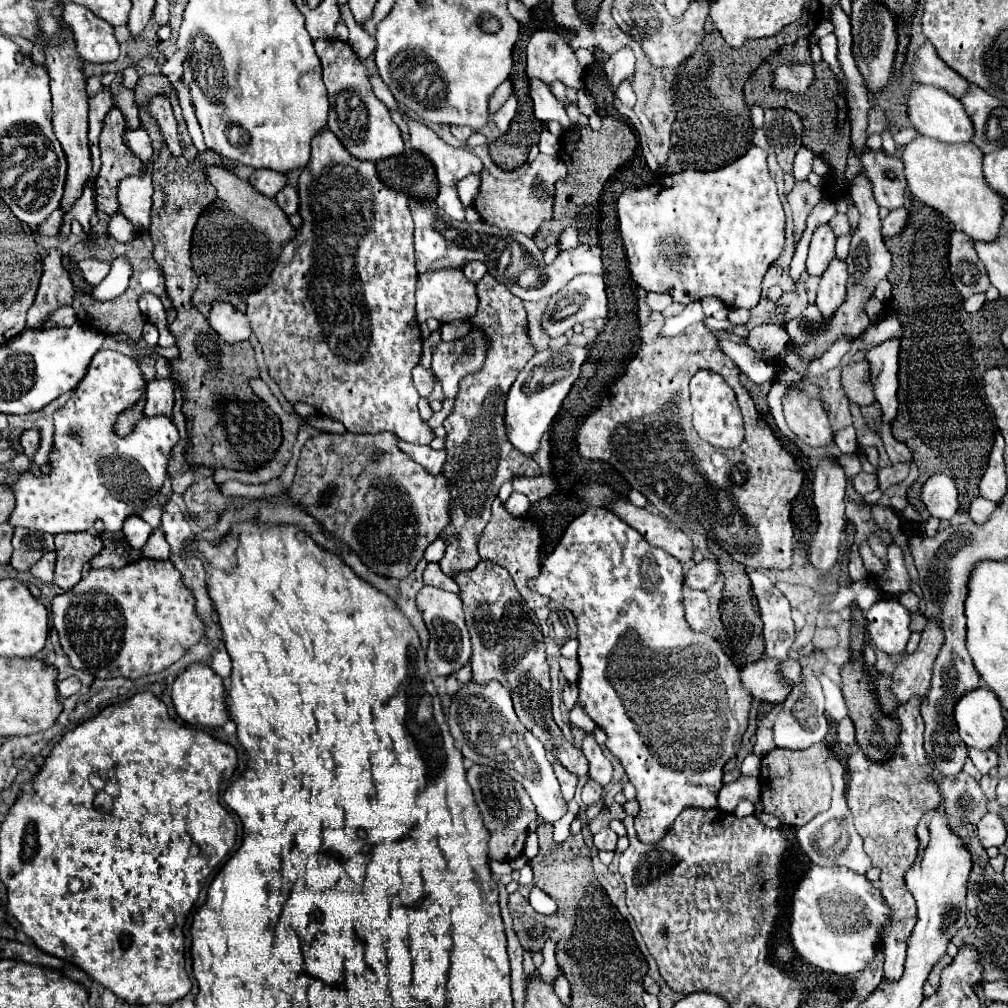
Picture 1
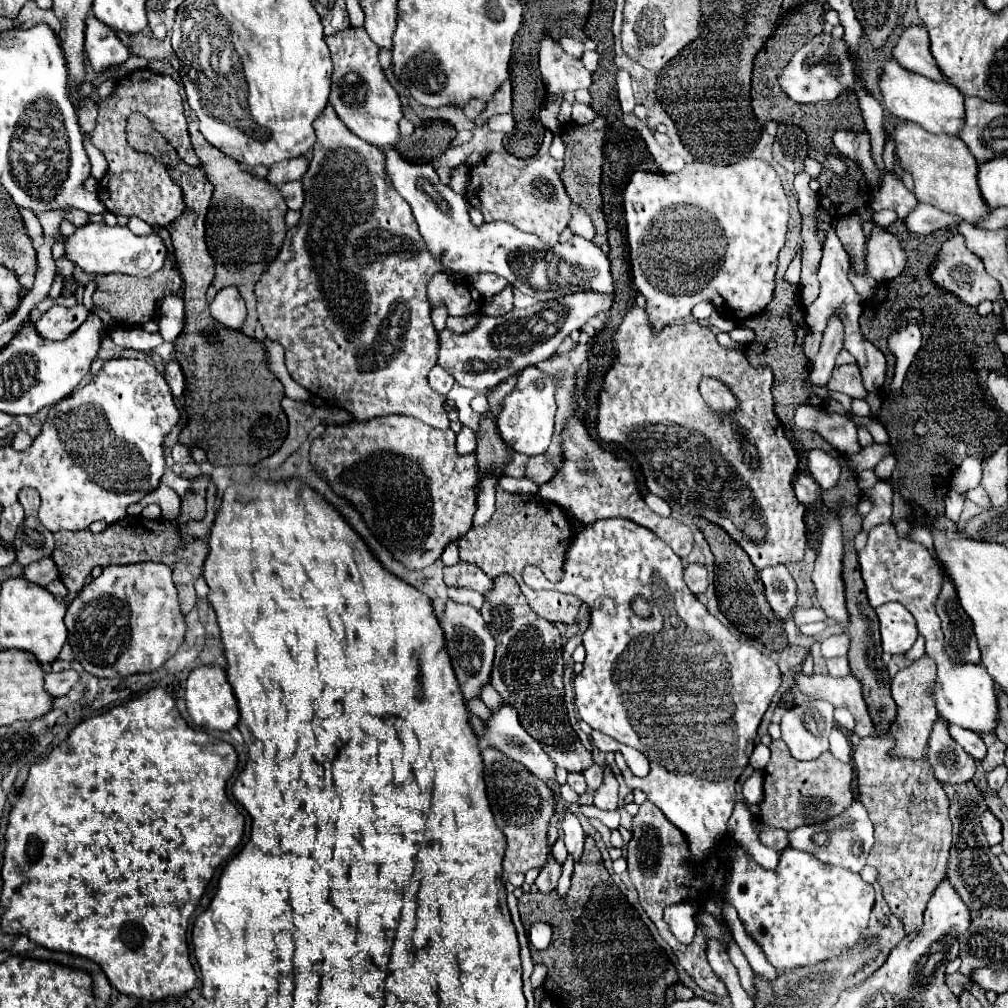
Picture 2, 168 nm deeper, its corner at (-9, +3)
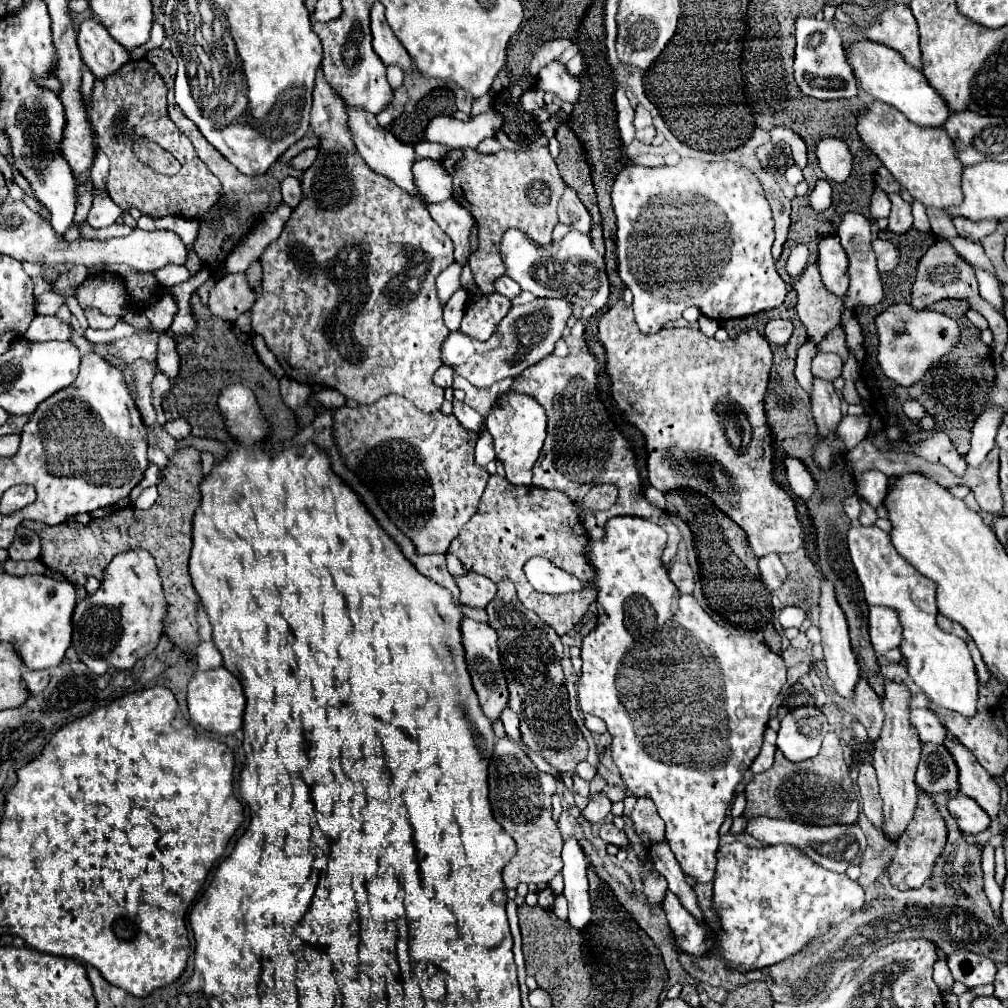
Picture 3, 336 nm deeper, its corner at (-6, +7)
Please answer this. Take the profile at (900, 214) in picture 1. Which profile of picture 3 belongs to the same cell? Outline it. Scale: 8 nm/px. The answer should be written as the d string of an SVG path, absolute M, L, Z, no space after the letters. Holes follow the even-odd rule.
M960 217L952 219L952 221L954 221L954 227L956 227L958 235L962 239L968 239L968 241L974 241L974 243L978 243L982 237L990 235L998 227L996 221L978 221L978 223L974 223L974 221L964 221Z

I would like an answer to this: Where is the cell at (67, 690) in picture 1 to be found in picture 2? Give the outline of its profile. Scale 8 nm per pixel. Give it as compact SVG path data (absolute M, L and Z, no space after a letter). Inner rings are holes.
M67 669L67 671L61 671L61 673L47 671L47 675L45 675L45 689L47 689L53 697L63 697L63 695L69 693L77 683L79 683L79 673L73 671L73 669Z

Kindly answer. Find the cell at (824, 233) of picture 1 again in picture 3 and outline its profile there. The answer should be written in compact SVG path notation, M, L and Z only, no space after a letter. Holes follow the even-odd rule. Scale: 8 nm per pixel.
M830 235L820 241L818 269L824 285L838 297L848 291L848 257L840 245L840 239Z

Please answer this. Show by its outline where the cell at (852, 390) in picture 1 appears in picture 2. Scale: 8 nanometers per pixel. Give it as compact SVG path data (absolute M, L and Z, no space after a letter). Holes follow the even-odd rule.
M857 363L835 367L829 381L831 381L829 383L831 391L841 391L841 393L851 395L855 399L865 399L867 397L867 389L863 387L861 371L859 371Z

